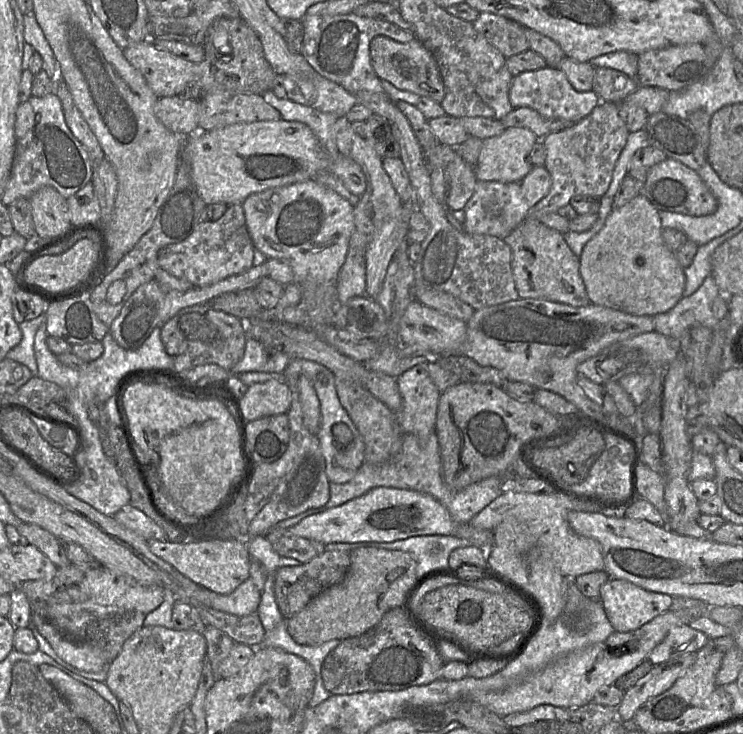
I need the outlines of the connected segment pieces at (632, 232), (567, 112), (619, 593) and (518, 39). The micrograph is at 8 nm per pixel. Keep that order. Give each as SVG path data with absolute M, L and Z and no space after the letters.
M644 195L612 209L603 227L578 257L591 304L654 316L670 310L681 300L686 283L684 268L666 246L662 231L659 210Z
M553 67L522 72L517 76L513 76L510 84L509 100L513 108L529 107L544 118L568 121L573 124L590 115L602 101L593 90L576 90L566 74Z
M609 578L600 589L599 601L617 632L634 631L670 610L673 597L645 590L629 581Z
M481 12L473 26L505 58L530 49L525 28L508 18Z

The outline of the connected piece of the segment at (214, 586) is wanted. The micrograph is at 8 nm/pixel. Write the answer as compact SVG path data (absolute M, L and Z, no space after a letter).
M216 539L210 541L170 542L152 540L148 542L150 551L172 565L185 577L199 586L218 594L230 594L250 578L251 556L246 541Z

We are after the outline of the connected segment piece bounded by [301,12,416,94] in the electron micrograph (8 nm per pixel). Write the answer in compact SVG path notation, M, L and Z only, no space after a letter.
M351 12L343 15L305 15L301 53L310 66L321 76L340 85L354 94L360 90L384 93L381 80L375 75L370 60L370 42L377 36L385 36L396 42L406 43L414 40L413 31L380 19L360 17Z

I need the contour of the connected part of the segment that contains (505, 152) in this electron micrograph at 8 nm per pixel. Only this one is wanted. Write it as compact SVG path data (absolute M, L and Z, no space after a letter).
M510 127L501 134L483 140L482 148L474 166L474 174L478 181L498 181L511 183L522 180L533 168L530 152L540 139L529 129Z

